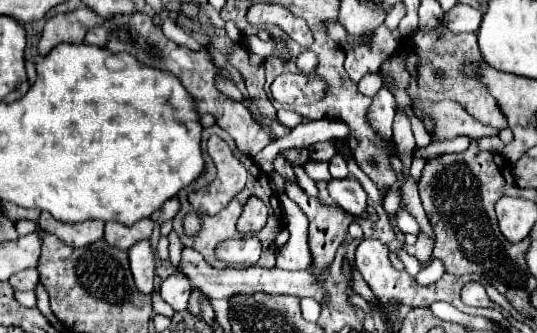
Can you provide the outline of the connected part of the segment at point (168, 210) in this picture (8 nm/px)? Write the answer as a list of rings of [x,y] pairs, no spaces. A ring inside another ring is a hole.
[[[172,198],[172,200],[168,200],[156,214],[152,214],[150,218],[152,218],[154,222],[158,222],[158,224],[164,224],[164,222],[168,222],[168,220],[174,218],[174,214],[178,212],[178,208],[180,208],[178,198]]]

